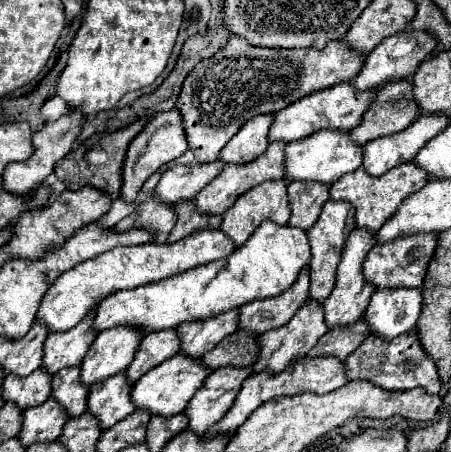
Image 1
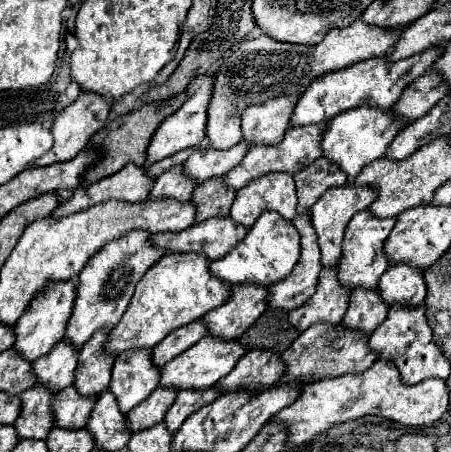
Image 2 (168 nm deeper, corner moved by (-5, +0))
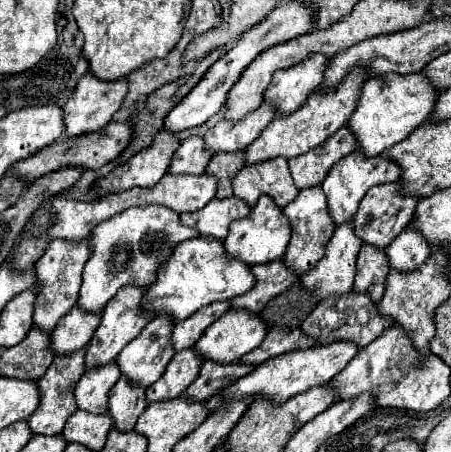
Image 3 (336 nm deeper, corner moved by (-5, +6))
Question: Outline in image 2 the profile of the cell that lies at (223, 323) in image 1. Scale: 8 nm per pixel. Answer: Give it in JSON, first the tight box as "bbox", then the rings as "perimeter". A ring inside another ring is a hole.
{"bbox":[203,284,267,340],"perimeter":[[[259,284],[233,286],[231,298],[203,316],[209,334],[225,340],[239,338],[267,310],[267,296],[267,288]]]}

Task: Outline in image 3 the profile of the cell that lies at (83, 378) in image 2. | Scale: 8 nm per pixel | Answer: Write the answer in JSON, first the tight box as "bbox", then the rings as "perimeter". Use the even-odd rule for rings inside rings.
{"bbox":[85,286,153,366],"perimeter":[[[123,286],[123,290],[119,290],[119,294],[113,296],[113,302],[109,302],[109,306],[105,306],[103,316],[101,316],[101,324],[95,330],[89,346],[87,346],[87,354],[85,354],[85,366],[105,366],[115,362],[117,354],[123,350],[123,346],[127,346],[143,326],[147,326],[147,322],[153,316],[145,316],[139,312],[141,300],[143,300],[143,288],[137,286]],[[139,328],[139,330],[137,330]]]}

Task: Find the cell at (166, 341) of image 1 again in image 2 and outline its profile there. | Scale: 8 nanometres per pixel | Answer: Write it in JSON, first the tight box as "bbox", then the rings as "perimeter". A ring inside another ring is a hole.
{"bbox":[153,320,207,366],"perimeter":[[[195,320],[187,326],[177,328],[173,334],[163,338],[155,348],[153,348],[153,360],[157,366],[165,366],[169,360],[197,344],[203,336],[207,334],[207,324],[203,320]]]}

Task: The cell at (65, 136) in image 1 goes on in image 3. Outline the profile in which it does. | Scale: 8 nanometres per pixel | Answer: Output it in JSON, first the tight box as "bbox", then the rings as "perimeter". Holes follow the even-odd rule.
{"bbox":[59,72,127,140],"perimeter":[[[87,72],[81,82],[77,84],[73,98],[63,106],[63,122],[65,122],[65,132],[61,134],[59,140],[65,138],[77,138],[87,132],[97,132],[103,126],[109,124],[111,116],[119,110],[123,98],[127,94],[127,80],[117,80],[117,82],[103,82],[95,78],[91,72]]]}

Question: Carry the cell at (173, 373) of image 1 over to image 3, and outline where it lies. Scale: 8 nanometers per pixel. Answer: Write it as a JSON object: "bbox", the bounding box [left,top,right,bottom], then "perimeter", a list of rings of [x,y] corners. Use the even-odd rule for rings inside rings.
{"bbox":[193,310,267,364],"perimeter":[[[229,310],[217,322],[213,322],[213,326],[209,326],[209,330],[193,346],[193,352],[197,352],[201,360],[213,360],[219,364],[237,362],[243,354],[257,348],[263,342],[265,334],[267,334],[267,326],[257,316],[243,310]]]}

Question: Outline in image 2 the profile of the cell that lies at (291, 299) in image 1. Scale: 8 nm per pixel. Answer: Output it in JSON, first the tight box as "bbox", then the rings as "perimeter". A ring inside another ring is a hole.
{"bbox":[269,212,323,312],"perimeter":[[[309,212],[297,214],[291,222],[301,236],[301,258],[285,280],[269,286],[269,308],[285,308],[285,312],[301,306],[301,302],[313,296],[319,272],[323,268],[317,234]]]}

